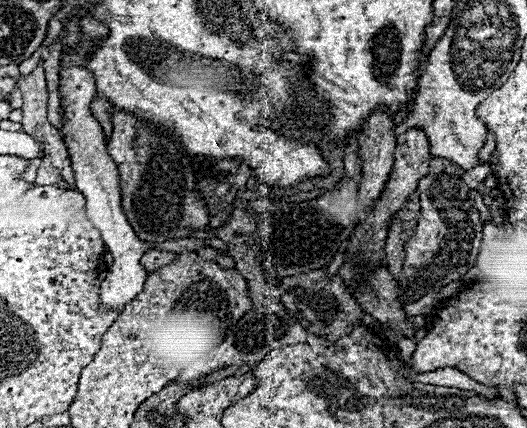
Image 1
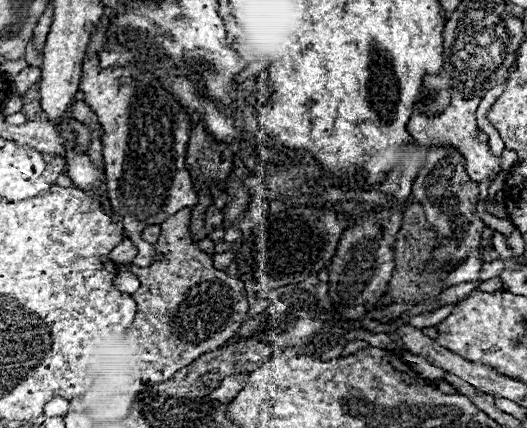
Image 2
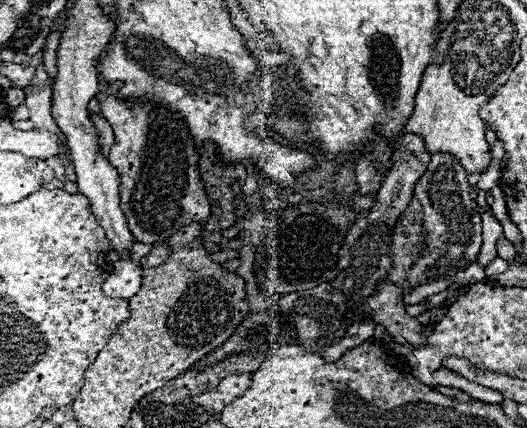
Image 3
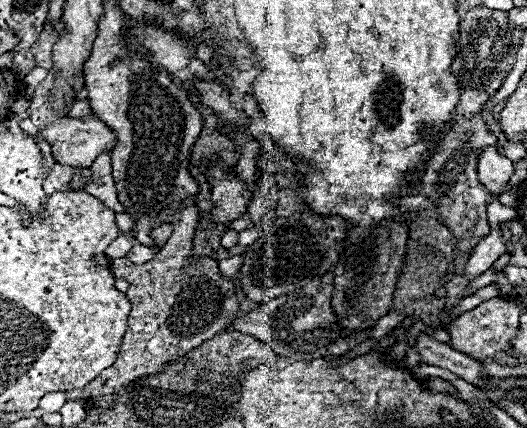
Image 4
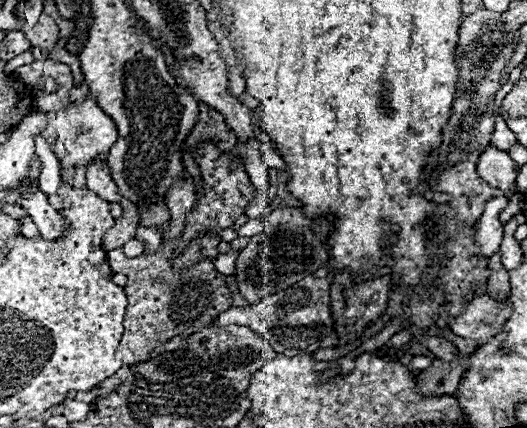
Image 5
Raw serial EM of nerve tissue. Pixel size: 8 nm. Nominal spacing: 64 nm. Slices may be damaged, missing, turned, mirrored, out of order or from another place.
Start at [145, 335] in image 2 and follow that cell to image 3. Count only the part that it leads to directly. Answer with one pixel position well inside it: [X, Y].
[187, 307]

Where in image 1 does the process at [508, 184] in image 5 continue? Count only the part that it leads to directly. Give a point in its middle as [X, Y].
[482, 47]

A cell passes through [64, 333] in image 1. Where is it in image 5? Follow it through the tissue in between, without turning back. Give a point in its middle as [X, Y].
[49, 324]

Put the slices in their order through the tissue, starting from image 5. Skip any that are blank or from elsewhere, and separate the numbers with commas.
5, 4, 2, 3, 1

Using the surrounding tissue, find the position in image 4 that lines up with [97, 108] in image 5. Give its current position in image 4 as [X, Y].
[100, 116]

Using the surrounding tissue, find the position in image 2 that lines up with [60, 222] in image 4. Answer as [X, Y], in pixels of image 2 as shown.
[67, 225]

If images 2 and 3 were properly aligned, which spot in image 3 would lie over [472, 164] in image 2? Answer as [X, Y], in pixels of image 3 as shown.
[475, 161]

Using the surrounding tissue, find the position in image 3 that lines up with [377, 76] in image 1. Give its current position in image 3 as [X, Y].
[376, 77]

